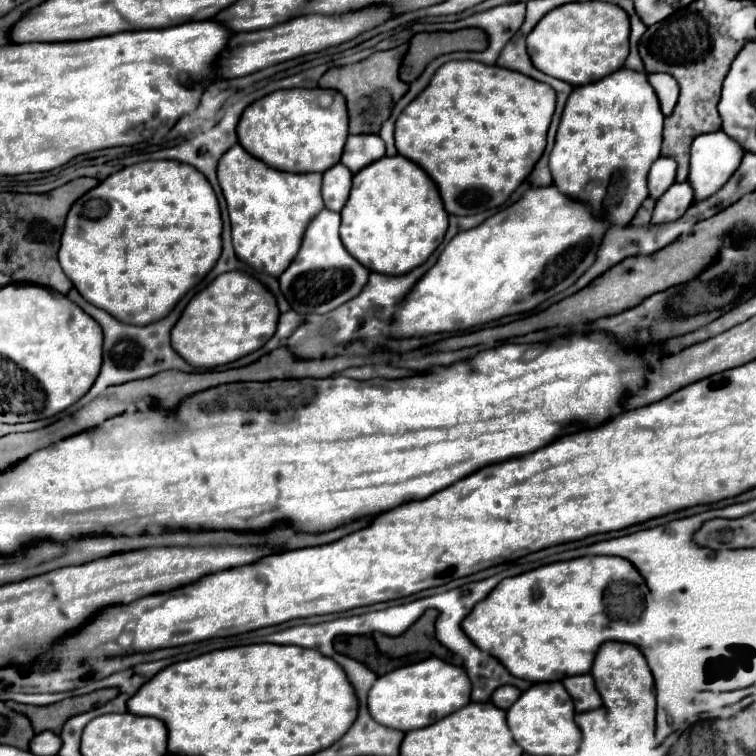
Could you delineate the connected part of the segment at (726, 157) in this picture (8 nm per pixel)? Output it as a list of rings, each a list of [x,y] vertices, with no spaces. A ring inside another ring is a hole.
[[[724,130],[718,132],[708,132],[708,134],[700,134],[694,142],[692,142],[692,156],[690,156],[690,176],[688,182],[692,182],[694,188],[694,200],[704,200],[708,196],[712,196],[716,190],[720,190],[720,186],[724,186],[724,182],[736,172],[736,168],[740,166],[740,158],[744,156],[742,146],[732,140],[728,134],[724,134]]]

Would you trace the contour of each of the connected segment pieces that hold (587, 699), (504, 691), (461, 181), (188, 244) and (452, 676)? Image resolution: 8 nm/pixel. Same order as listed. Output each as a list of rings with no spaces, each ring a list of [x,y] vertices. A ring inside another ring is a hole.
[[[590,674],[568,676],[562,680],[562,684],[568,690],[568,694],[572,694],[576,712],[586,712],[586,710],[594,710],[594,708],[602,706],[602,698],[596,692]]]
[[[500,686],[498,690],[494,690],[490,702],[502,710],[508,710],[508,706],[512,706],[512,702],[516,702],[516,698],[520,696],[520,690],[514,686]]]
[[[454,60],[438,68],[428,88],[422,90],[398,116],[396,150],[432,176],[448,214],[470,216],[492,210],[510,198],[540,160],[546,148],[546,132],[554,114],[554,104],[556,94],[548,84],[497,65]]]
[[[150,160],[108,176],[84,198],[104,198],[108,214],[104,218],[84,218],[80,214],[80,198],[66,218],[62,246],[58,252],[60,266],[74,288],[94,306],[116,314],[120,322],[148,324],[164,318],[176,302],[192,290],[214,268],[222,252],[222,218],[216,194],[204,174],[176,160]]]
[[[426,658],[422,662],[396,668],[380,676],[368,692],[370,716],[382,726],[402,732],[426,728],[428,724],[438,722],[440,718],[460,710],[468,702],[470,702],[470,682],[464,668],[448,664],[440,658]]]

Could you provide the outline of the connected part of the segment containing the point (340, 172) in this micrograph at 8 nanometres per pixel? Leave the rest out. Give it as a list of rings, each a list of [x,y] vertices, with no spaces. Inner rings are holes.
[[[336,164],[324,172],[322,180],[322,198],[328,210],[340,212],[348,200],[352,184],[352,172],[344,164]]]

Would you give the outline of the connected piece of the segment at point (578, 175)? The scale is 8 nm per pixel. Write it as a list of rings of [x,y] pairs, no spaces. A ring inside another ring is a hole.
[[[618,68],[610,76],[594,82],[576,86],[566,102],[562,120],[556,134],[556,144],[550,154],[550,170],[554,176],[554,186],[568,194],[570,198],[584,200],[592,206],[594,214],[604,222],[628,224],[640,204],[648,198],[646,176],[652,162],[660,156],[662,144],[662,112],[658,96],[648,82],[646,72],[636,72],[630,68]]]

